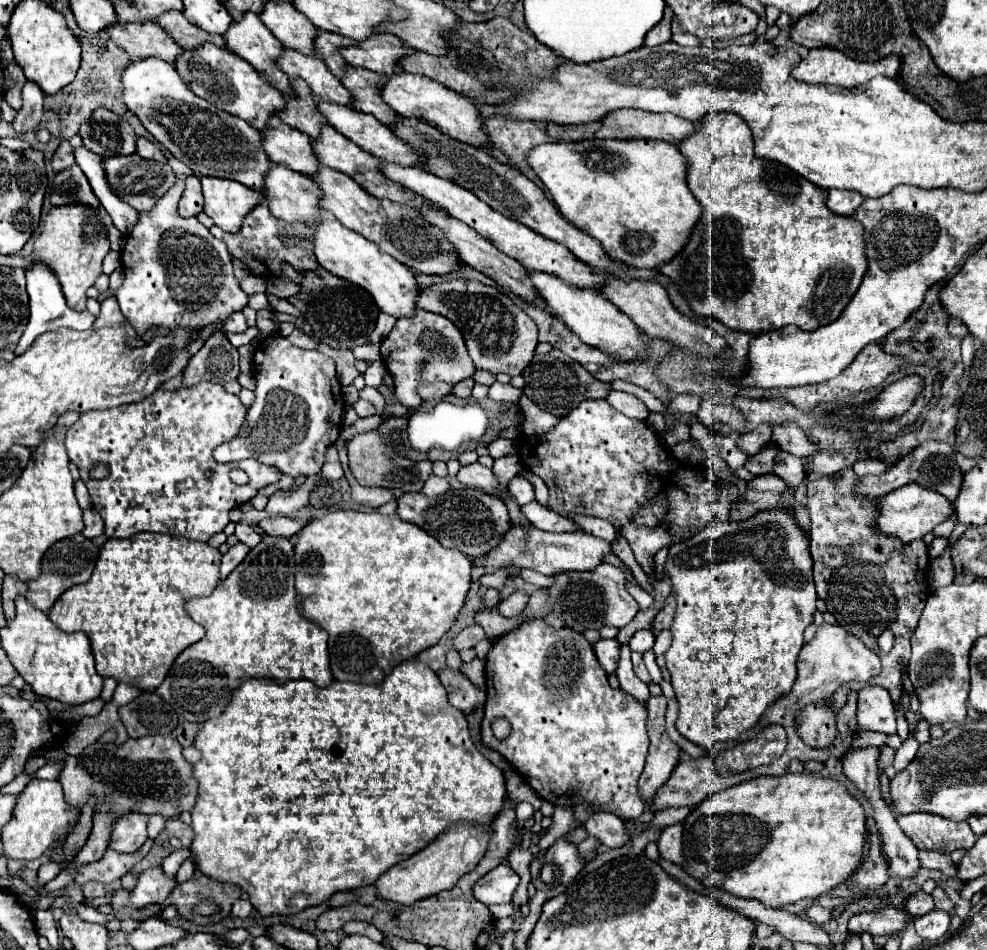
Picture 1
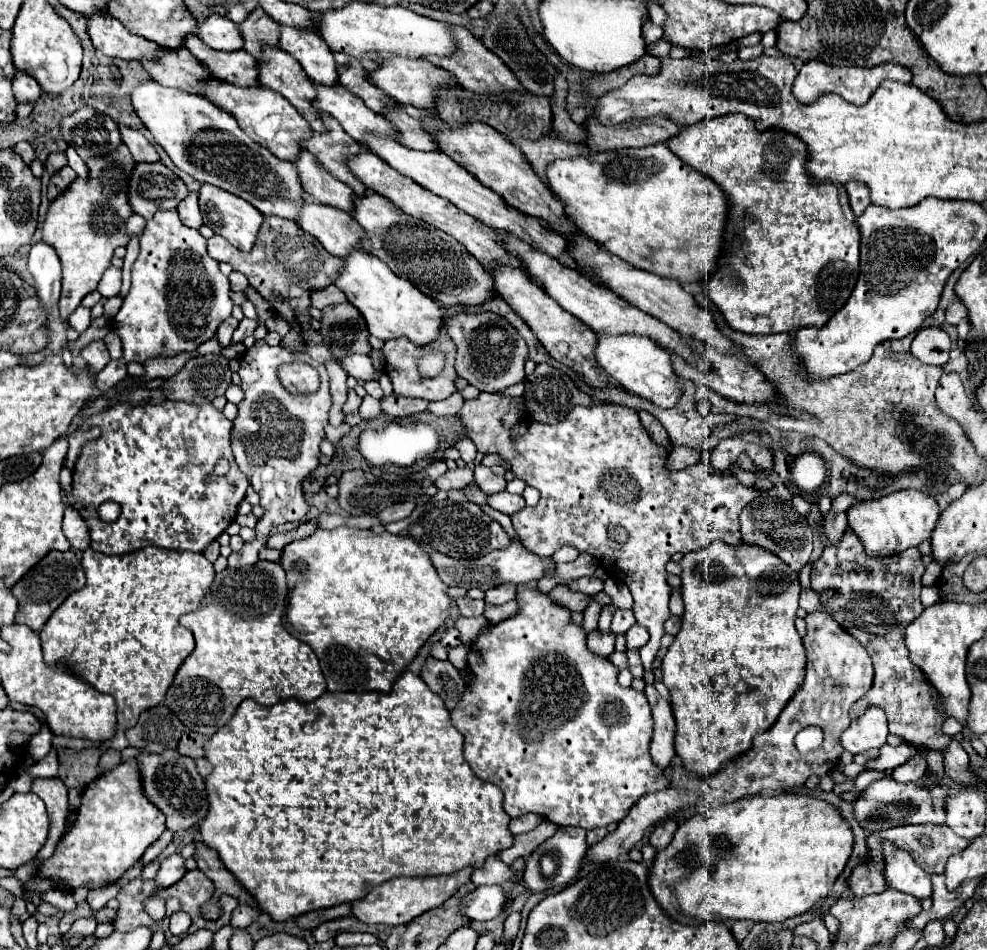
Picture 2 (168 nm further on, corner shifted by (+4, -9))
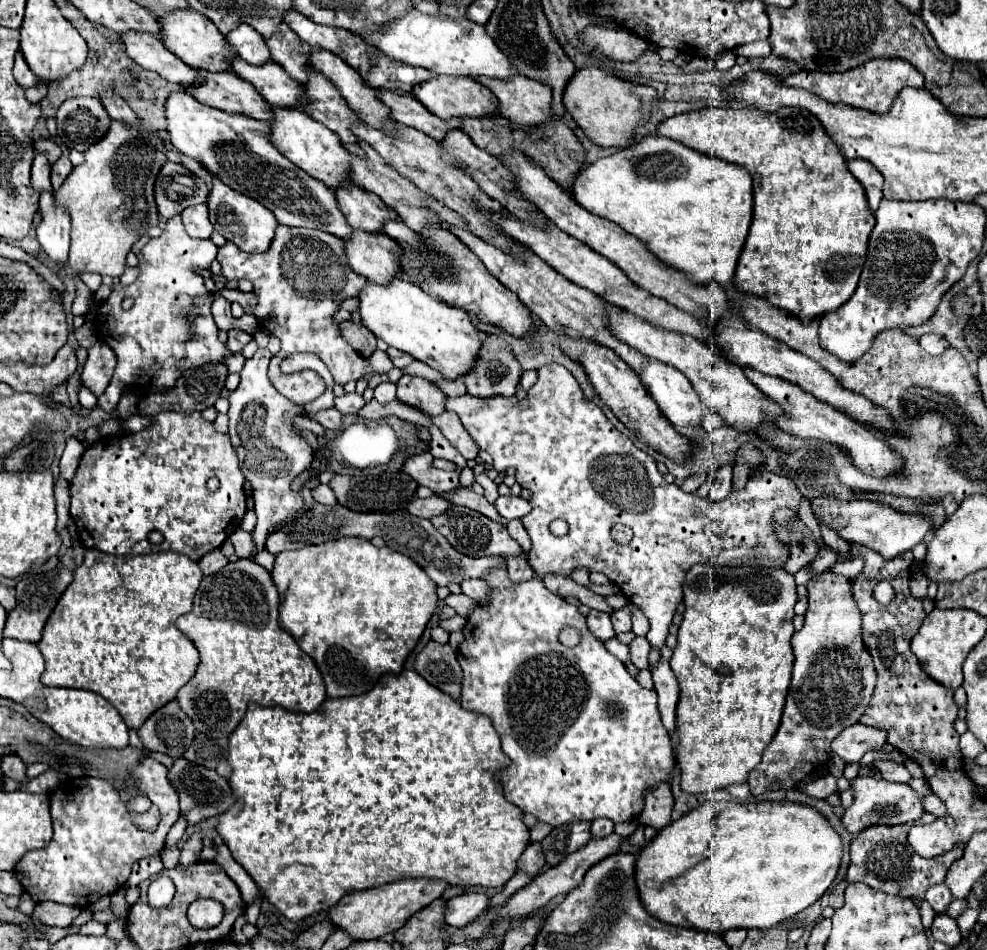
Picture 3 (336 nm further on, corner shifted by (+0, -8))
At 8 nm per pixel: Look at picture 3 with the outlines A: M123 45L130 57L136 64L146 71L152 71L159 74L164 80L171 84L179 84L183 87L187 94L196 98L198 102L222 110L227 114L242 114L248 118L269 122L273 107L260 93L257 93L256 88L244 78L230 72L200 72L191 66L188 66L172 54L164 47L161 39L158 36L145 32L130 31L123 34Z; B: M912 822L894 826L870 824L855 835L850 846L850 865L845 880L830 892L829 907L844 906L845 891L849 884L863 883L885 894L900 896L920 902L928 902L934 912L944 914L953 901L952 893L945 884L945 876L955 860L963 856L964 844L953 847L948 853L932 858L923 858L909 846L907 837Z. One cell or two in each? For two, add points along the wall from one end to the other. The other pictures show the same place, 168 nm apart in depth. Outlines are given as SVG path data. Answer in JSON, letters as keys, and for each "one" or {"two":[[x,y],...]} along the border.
{"A":{"two":[[202,72],[205,77],[203,82],[199,85],[189,85],[184,89]]},"B":{"two":[[944,883],[940,882],[931,885],[924,892],[925,899]]}}

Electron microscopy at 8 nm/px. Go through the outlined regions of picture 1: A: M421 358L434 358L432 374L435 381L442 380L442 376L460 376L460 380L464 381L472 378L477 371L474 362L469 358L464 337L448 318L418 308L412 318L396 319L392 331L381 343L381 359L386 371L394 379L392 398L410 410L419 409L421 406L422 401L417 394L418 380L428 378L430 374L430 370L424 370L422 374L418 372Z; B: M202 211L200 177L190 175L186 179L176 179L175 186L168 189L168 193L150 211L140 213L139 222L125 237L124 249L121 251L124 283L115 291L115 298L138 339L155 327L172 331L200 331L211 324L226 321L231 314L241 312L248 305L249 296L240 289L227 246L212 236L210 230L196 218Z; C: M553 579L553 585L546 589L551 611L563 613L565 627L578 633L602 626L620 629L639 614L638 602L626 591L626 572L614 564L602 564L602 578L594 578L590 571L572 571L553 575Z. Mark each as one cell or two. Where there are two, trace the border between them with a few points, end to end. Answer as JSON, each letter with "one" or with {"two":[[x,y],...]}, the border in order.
{"A":"one","B":{"two":[[185,179],[184,188],[177,205],[177,212],[184,217],[195,217]]},"C":"one"}

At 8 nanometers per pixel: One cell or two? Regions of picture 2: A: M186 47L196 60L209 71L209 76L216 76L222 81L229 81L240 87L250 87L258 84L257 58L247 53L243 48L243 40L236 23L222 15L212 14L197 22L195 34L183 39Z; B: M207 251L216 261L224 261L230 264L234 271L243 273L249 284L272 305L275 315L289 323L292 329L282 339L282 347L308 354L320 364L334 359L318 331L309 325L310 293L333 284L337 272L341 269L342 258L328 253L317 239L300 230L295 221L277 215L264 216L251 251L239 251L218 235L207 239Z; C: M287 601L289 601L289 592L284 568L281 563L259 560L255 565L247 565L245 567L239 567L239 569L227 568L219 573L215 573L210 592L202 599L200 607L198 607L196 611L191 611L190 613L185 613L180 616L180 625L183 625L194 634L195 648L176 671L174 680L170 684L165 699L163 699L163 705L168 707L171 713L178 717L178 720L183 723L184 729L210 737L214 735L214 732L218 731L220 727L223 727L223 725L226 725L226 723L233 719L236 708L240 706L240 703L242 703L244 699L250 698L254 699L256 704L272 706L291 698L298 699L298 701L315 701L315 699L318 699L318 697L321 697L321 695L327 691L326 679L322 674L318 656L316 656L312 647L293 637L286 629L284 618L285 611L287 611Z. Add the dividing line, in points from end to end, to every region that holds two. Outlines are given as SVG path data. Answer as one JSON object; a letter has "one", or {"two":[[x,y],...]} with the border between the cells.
{"A":{"two":[[195,33],[209,46],[220,50],[242,48]]},"B":"one","C":"one"}

